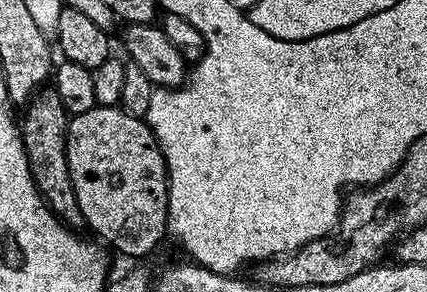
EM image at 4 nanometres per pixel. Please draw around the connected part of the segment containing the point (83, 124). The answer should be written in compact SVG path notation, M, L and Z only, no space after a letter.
M121 105L117 106L93 106L88 112L80 112L73 115L70 119L69 126L66 127L66 155L68 156L68 172L72 180L72 188L76 192L78 207L82 213L83 223L94 230L99 230L102 234L115 234L118 239L115 240L114 246L122 254L127 254L130 258L142 258L145 254L150 254L158 246L158 241L165 235L168 230L168 219L166 209L168 208L168 188L170 183L166 172L166 157L162 154L162 148L158 144L158 137L150 129L149 122L143 120L137 114L129 114L127 110L122 109Z

